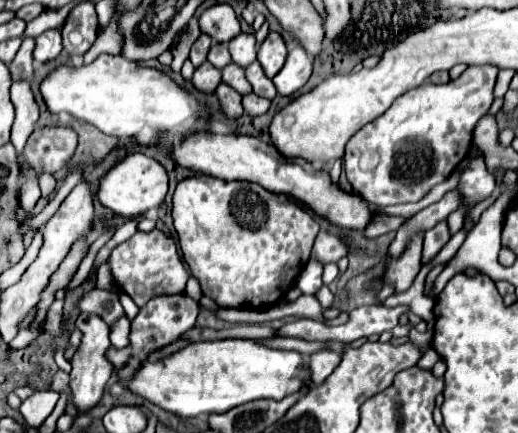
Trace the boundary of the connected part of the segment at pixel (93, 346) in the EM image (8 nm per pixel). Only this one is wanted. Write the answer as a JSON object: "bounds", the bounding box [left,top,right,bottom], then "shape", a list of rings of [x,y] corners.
{"bounds":[69,313,113,416],"shape":[[[80,313],[75,326],[83,332],[83,342],[81,342],[81,348],[77,350],[77,354],[71,360],[73,368],[69,372],[69,390],[71,390],[71,402],[75,404],[77,416],[79,416],[79,414],[89,412],[101,400],[105,384],[111,376],[113,364],[105,358],[105,352],[111,346],[111,342],[109,342],[109,324],[103,324],[99,315]]]}

